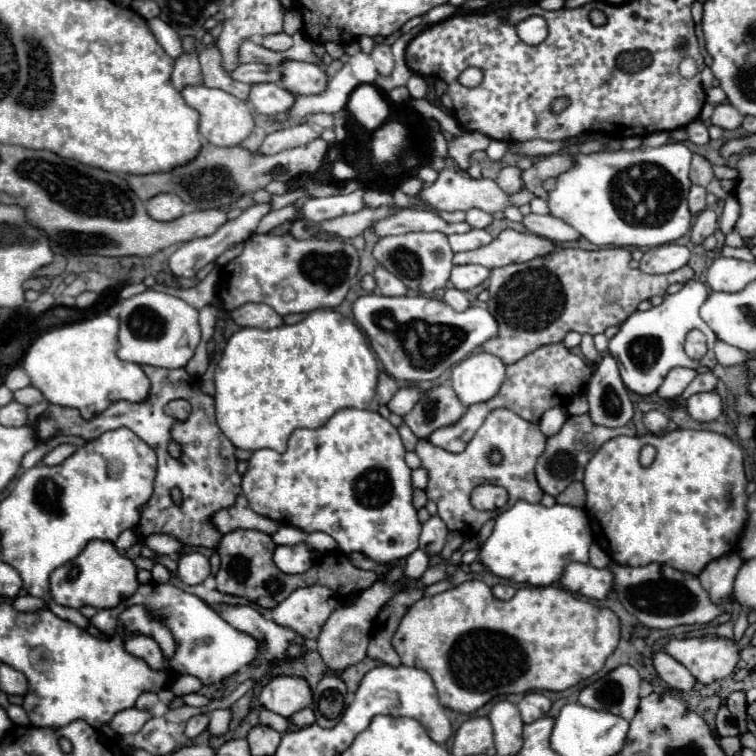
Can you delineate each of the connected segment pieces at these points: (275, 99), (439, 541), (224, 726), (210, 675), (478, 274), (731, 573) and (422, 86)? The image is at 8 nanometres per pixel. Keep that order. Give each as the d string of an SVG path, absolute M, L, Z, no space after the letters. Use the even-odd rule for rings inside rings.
M258 83L252 85L250 103L256 107L258 113L276 117L290 111L296 103L296 97L284 87L280 87L278 83Z
M432 515L424 525L422 525L422 533L420 533L420 549L430 553L430 555L438 555L442 551L442 547L446 545L446 537L448 537L448 529L442 523L442 519L438 515Z
M216 709L208 713L210 717L210 725L208 725L208 733L212 737L220 737L228 731L228 725L232 721L232 711L230 709Z
M172 583L140 585L138 591L130 599L126 599L124 603L120 603L114 609L98 611L90 621L104 635L116 635L116 631L120 629L120 613L132 605L138 605L138 603L150 607L150 611L154 611L154 615L164 617L164 623L170 623L170 631L176 639L176 653L174 653L174 657L168 659L162 655L162 649L158 647L158 643L150 637L142 637L138 633L128 633L126 637L122 637L126 651L134 657L144 659L156 671L174 669L174 673L178 673L178 675L188 673L188 675L198 677L204 685L214 685L214 683L220 683L222 677L232 675L240 667L252 663L252 659L256 657L256 651L258 651L256 639L252 639L246 633L234 631L234 627L230 627L210 605L206 605L196 595L184 593L182 589L178 589Z
M458 265L452 267L452 275L450 275L450 283L460 289L460 291L468 291L474 289L476 285L484 283L490 275L490 269L482 267L482 265Z
M726 555L722 559L716 559L714 563L708 563L704 571L698 575L702 587L710 593L714 601L722 601L726 595L732 593L734 579L742 567L742 559L734 555Z
M412 75L406 87L408 87L412 99L426 99L426 95L428 95L428 83L420 75Z

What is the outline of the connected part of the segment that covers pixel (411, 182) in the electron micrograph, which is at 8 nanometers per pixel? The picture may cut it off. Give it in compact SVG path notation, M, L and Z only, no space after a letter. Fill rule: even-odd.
M410 177L410 179L406 179L402 185L400 185L400 191L402 193L406 193L406 195L416 195L420 189L422 189L422 181L418 179L418 177Z

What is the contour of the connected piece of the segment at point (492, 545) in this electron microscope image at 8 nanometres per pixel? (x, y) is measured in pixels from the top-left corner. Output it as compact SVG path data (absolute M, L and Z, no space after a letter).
M516 501L516 505L512 505L508 511L502 511L498 515L492 535L480 547L480 561L488 571L492 571L498 577L510 579L514 583L532 585L532 587L546 587L546 585L556 583L564 575L564 569L568 563L572 561L588 563L590 545L592 545L592 535L590 535L584 509L576 509L576 507L560 505L560 503L556 503L554 507L544 507L540 503L532 505L526 501Z

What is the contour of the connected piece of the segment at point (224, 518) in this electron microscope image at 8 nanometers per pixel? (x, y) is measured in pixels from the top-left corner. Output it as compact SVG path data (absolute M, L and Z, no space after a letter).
M240 495L236 499L234 507L218 511L214 515L212 523L218 527L220 533L230 533L230 531L236 531L236 529L256 529L256 531L272 535L280 527L276 521L254 513L244 495Z

